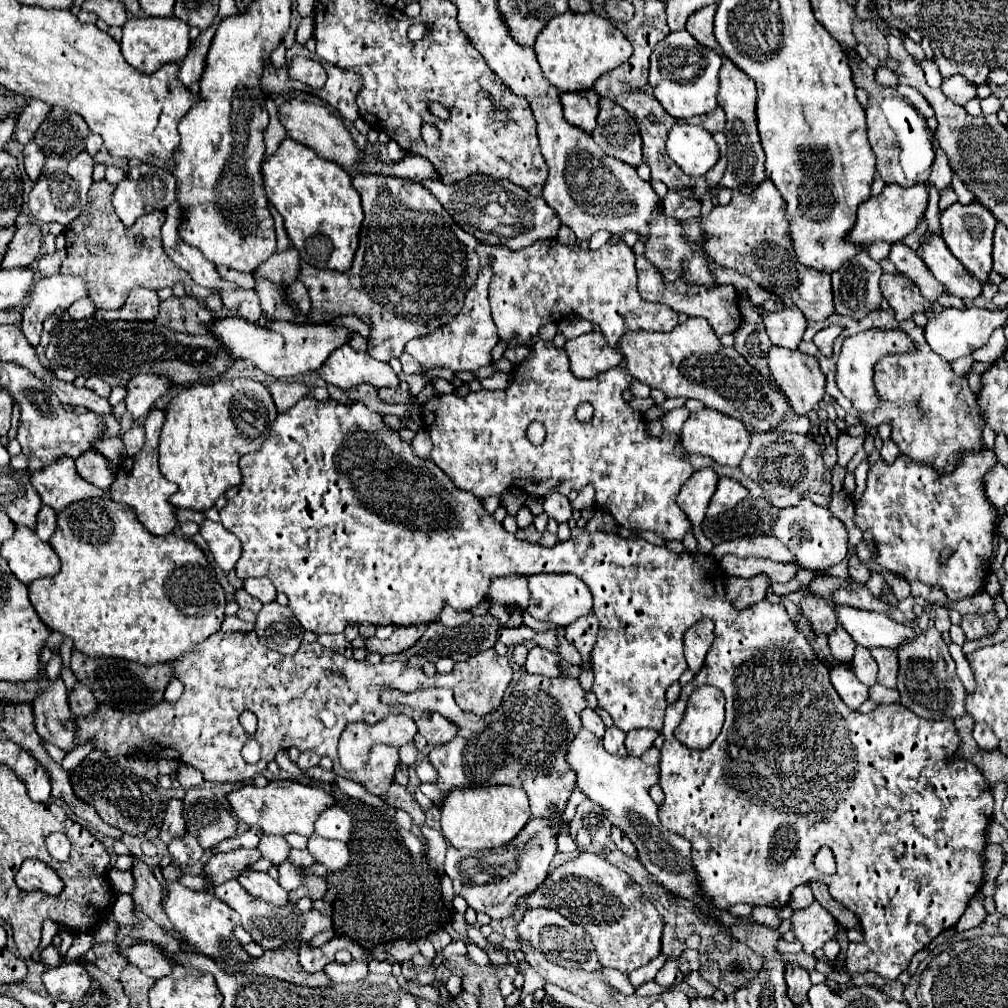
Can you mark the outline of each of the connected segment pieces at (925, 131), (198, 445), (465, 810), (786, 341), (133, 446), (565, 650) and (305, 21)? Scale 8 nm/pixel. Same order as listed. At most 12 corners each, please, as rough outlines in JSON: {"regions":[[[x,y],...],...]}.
{"regions":[[[866,62],[850,66],[870,96],[866,124],[876,170],[902,188],[928,180],[926,118],[880,88]],[[248,378],[194,384],[166,406],[160,472],[174,508],[242,482],[278,412]],[[516,786],[452,788],[440,828],[454,848],[498,848],[530,818]],[[758,306],[772,344],[798,348],[806,318],[798,308],[766,312]],[[134,424],[124,436],[128,456],[136,456],[144,444],[144,428]],[[558,630],[558,650],[570,664],[582,664],[580,652]],[[302,18],[296,42],[306,46],[314,36],[314,18]]]}

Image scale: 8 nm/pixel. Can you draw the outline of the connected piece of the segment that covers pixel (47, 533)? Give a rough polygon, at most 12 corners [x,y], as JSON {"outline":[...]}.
{"outline":[[50,506],[38,512],[36,534],[48,542],[56,530],[56,512]]}

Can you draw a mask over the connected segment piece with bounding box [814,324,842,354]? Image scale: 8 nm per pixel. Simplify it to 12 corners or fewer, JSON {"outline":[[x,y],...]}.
{"outline":[[828,326],[814,336],[822,354],[842,334],[842,326]]}

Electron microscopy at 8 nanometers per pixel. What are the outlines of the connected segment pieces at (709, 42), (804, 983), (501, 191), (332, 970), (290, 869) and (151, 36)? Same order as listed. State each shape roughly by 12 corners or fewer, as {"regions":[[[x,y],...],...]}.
{"regions":[[[716,4],[694,12],[686,22],[702,46],[718,52],[714,40]],[[786,964],[788,998],[802,1006],[812,988],[810,974]],[[428,180],[430,194],[484,244],[556,238],[560,220],[510,180]],[[330,962],[324,968],[334,984],[366,978],[366,962]],[[280,864],[280,886],[290,892],[300,886],[302,868]],[[128,18],[122,54],[144,74],[180,62],[190,28],[178,18]]]}

